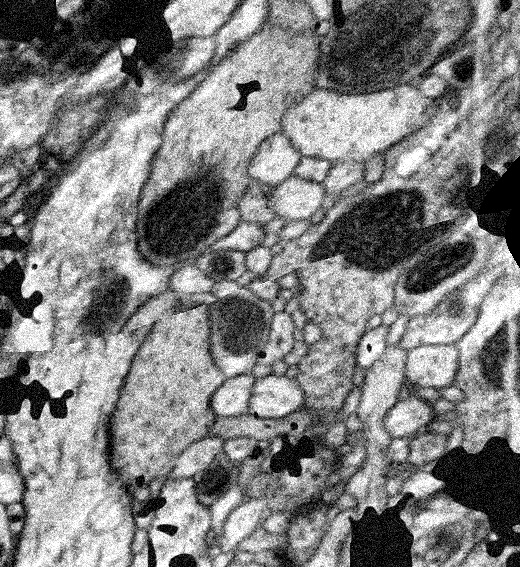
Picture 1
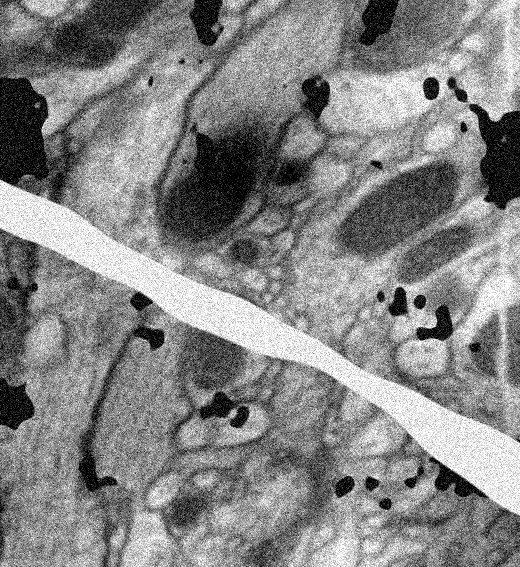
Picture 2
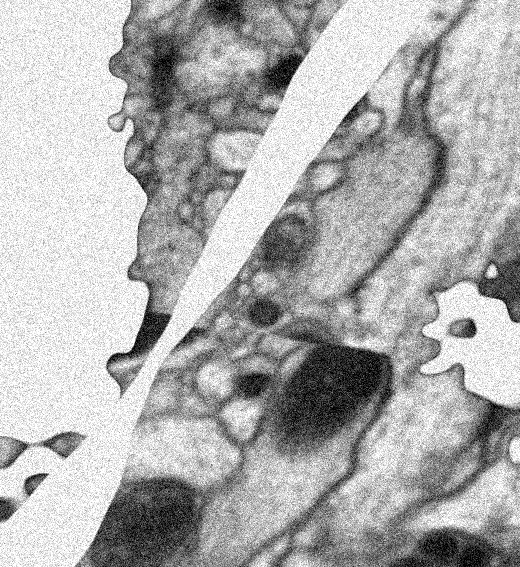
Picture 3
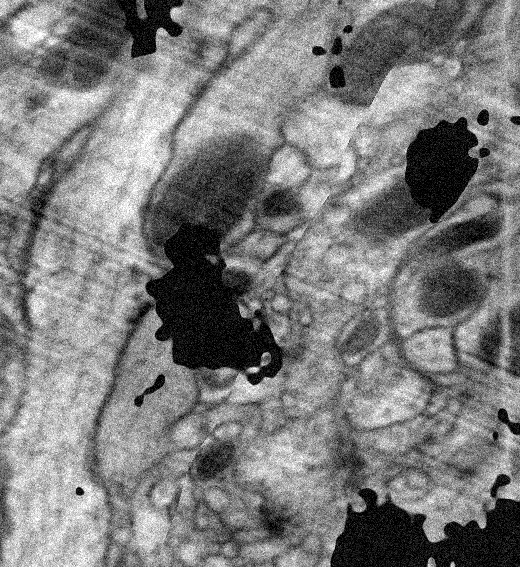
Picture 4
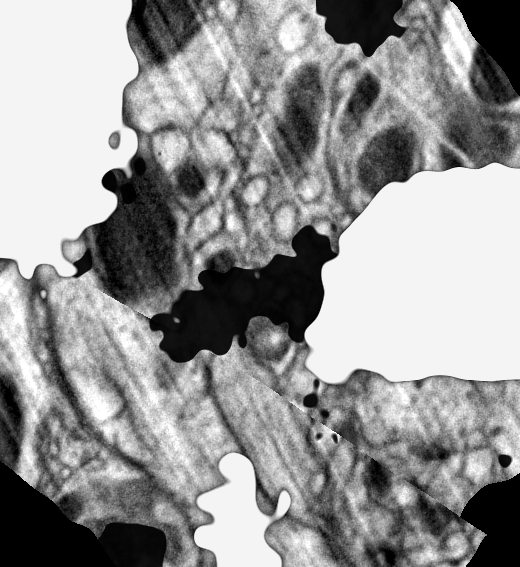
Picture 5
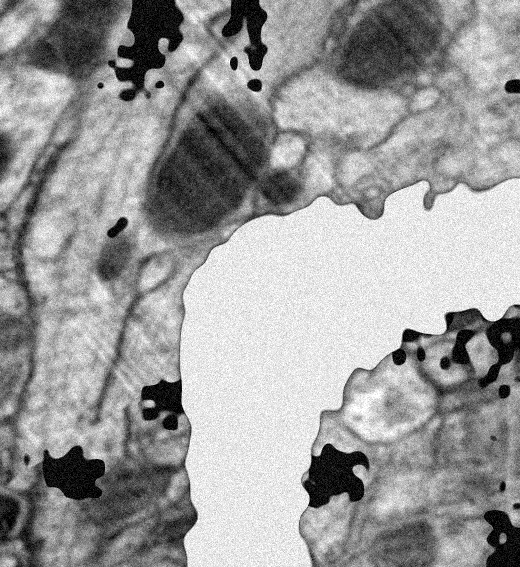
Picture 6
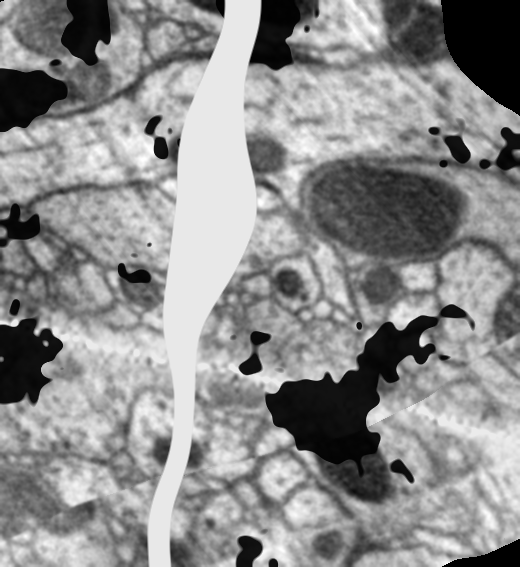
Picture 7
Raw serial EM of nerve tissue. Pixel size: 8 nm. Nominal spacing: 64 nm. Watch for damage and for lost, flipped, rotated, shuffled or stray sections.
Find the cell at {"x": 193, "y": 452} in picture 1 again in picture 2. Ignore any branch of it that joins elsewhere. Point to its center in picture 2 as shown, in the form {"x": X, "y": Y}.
{"x": 160, "y": 495}

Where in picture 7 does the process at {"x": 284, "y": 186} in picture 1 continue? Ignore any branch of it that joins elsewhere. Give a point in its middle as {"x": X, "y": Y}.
{"x": 411, "y": 312}

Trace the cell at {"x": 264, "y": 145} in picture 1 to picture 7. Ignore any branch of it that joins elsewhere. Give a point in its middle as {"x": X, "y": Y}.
{"x": 417, "y": 277}

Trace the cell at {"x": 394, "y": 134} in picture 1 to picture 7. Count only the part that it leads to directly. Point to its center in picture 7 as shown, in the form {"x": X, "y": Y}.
{"x": 474, "y": 288}

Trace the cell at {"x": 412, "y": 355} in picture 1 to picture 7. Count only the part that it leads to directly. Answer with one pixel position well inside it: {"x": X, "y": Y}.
{"x": 280, "y": 474}

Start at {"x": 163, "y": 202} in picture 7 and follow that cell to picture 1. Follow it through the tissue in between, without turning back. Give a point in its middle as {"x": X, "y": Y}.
{"x": 165, "y": 409}

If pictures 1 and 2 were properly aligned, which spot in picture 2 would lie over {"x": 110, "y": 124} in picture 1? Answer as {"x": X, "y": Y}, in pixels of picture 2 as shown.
{"x": 131, "y": 113}

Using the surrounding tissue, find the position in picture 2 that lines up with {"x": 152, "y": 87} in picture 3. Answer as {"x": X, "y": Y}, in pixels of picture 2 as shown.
{"x": 335, "y": 469}

